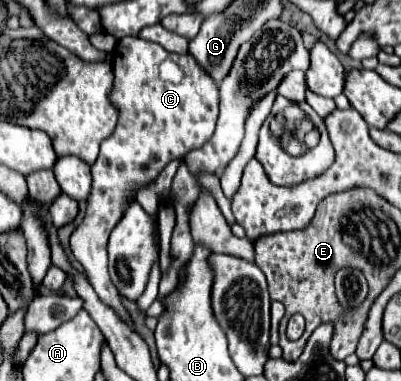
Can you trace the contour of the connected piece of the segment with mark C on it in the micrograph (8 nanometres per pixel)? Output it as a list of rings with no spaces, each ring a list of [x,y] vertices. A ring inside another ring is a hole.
[[[136,36],[118,40],[114,48],[112,68],[114,68],[114,88],[110,92],[110,102],[120,110],[118,114],[120,118],[112,136],[102,142],[98,160],[90,166],[92,190],[86,200],[86,216],[70,236],[70,250],[74,258],[82,264],[96,294],[130,324],[128,312],[122,306],[122,298],[108,276],[108,256],[106,256],[108,236],[112,228],[118,224],[118,220],[124,216],[126,208],[136,200],[136,192],[140,188],[150,186],[168,162],[172,162],[178,156],[184,156],[190,150],[200,148],[202,144],[206,144],[206,140],[210,140],[218,120],[218,86],[210,76],[206,76],[206,72],[196,64],[192,56],[166,52],[162,46],[140,40]]]

